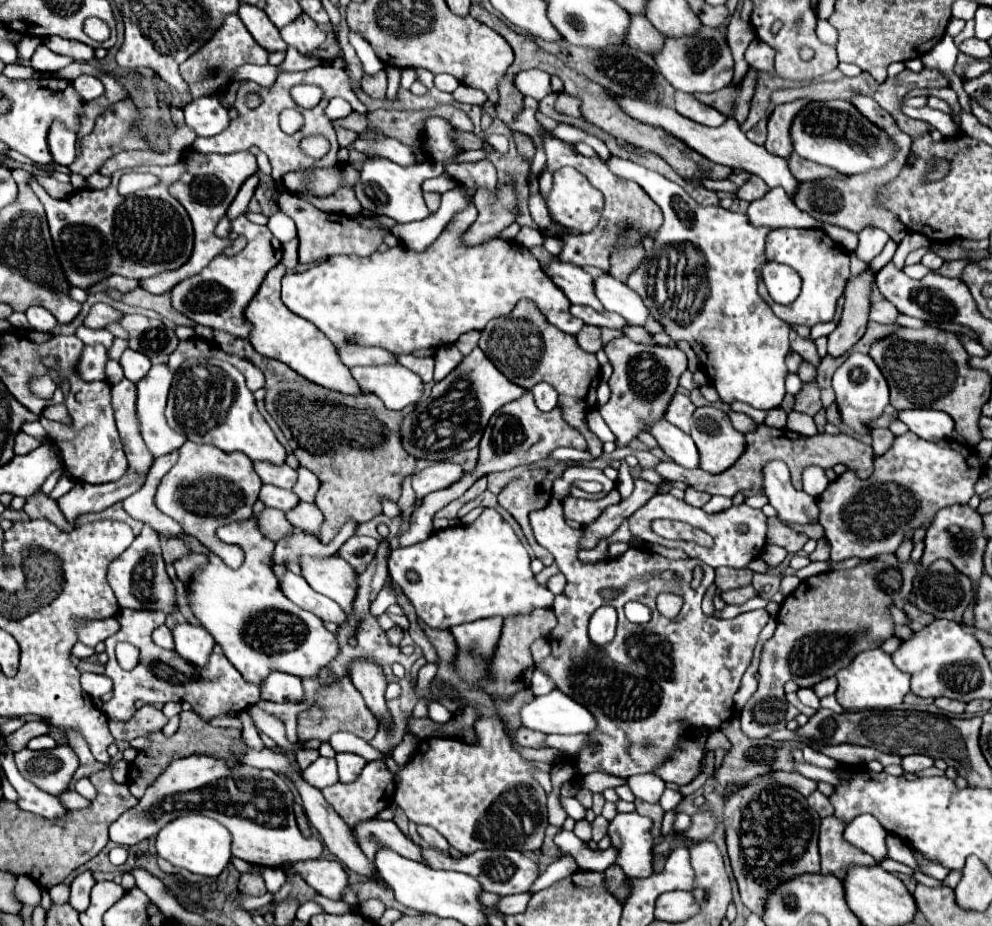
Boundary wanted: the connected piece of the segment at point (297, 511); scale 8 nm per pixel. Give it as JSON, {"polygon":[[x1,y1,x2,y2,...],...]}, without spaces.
{"polygon":[[300,502,294,510,290,510,290,514,286,514,286,518,300,530,306,530,312,536,320,536,320,528,322,528,322,512,314,506,314,504,304,504]]}

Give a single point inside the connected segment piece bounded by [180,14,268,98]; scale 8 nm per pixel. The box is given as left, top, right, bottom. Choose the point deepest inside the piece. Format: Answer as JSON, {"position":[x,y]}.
{"position":[208,72]}

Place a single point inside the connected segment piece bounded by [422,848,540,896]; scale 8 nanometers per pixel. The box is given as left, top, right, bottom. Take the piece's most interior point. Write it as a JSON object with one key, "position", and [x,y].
{"position":[504,872]}

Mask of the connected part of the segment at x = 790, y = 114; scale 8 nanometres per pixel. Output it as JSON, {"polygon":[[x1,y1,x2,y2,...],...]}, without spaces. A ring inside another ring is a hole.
{"polygon":[[796,100,796,102,776,106,768,118,768,140,764,148,788,158,794,152,792,140,790,140,790,124,798,116,798,110,802,110,802,106,808,106,808,104,810,100]]}

